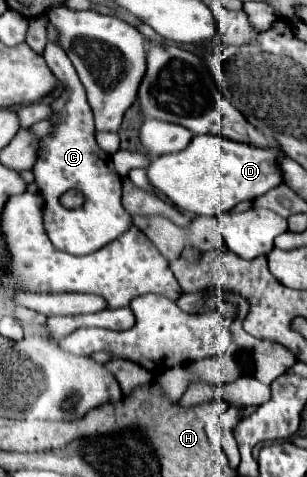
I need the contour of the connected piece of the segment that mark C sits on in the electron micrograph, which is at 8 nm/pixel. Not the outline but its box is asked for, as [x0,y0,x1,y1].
[34,42,132,256]

